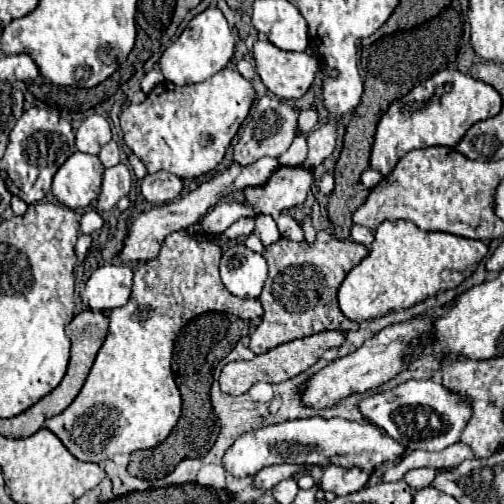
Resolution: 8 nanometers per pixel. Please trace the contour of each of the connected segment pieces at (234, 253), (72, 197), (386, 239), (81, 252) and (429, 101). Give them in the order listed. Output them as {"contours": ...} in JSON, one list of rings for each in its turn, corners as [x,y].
{"contours":[[[[236,244],[236,246],[228,248],[222,254],[222,260],[220,260],[220,276],[222,276],[222,282],[224,282],[224,286],[228,288],[230,294],[234,294],[238,298],[258,298],[260,292],[262,292],[264,280],[268,278],[268,264],[262,258],[262,254],[252,252],[244,244]]],[[[74,152],[56,172],[52,192],[58,202],[76,210],[86,208],[100,194],[104,166],[98,156]]],[[[410,220],[382,222],[374,236],[370,254],[348,272],[338,290],[340,310],[354,322],[374,320],[392,310],[412,308],[428,296],[460,286],[476,272],[480,260],[488,252],[488,246],[480,240],[468,240],[446,232],[424,232]]],[[[81,235],[76,244],[75,244],[75,253],[78,258],[78,262],[82,263],[86,257],[87,254],[90,251],[92,245],[92,237],[91,235]]],[[[442,70],[424,84],[412,88],[404,98],[390,104],[378,122],[370,166],[388,176],[398,160],[414,148],[450,146],[456,148],[472,124],[492,118],[502,108],[500,94],[486,82],[462,74],[460,70]]]]}

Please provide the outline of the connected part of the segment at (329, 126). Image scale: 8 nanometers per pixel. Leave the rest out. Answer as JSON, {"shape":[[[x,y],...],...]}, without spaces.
{"shape":[[[330,118],[318,130],[308,134],[308,158],[302,162],[302,168],[316,170],[334,150],[338,138],[338,120]]]}

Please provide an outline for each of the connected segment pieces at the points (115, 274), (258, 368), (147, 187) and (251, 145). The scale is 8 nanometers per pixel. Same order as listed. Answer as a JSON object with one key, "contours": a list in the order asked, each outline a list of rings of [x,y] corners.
{"contours":[[[[126,264],[100,266],[86,282],[80,298],[90,310],[108,312],[124,306],[132,290],[132,268]]],[[[326,330],[326,332],[318,332],[318,334],[312,334],[312,336],[306,336],[306,338],[300,338],[300,340],[292,340],[292,342],[286,342],[286,344],[280,344],[272,350],[268,350],[266,354],[260,354],[256,356],[254,360],[250,362],[230,362],[222,368],[222,374],[220,374],[220,388],[222,392],[230,394],[230,396],[240,396],[240,394],[246,394],[256,382],[268,382],[268,384],[278,384],[278,382],[284,382],[284,380],[290,380],[294,376],[298,376],[300,372],[308,370],[310,366],[314,366],[322,354],[330,348],[338,348],[344,344],[344,334],[338,332],[338,330]]],[[[164,170],[156,174],[148,174],[142,180],[142,196],[152,204],[172,202],[180,196],[180,192],[182,192],[182,180],[176,174]]],[[[262,96],[250,116],[250,120],[244,124],[238,144],[234,146],[234,160],[242,166],[256,162],[262,156],[280,158],[292,140],[298,136],[298,110],[292,108],[286,100],[280,100],[276,96]]]]}

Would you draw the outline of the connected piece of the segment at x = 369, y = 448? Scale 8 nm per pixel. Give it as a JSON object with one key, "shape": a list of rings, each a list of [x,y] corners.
{"shape":[[[306,418],[272,424],[248,434],[242,434],[224,456],[224,468],[234,476],[252,476],[272,464],[316,464],[360,468],[364,472],[376,470],[380,464],[398,462],[406,454],[406,446],[378,426],[362,420],[350,422],[344,418]]]}

